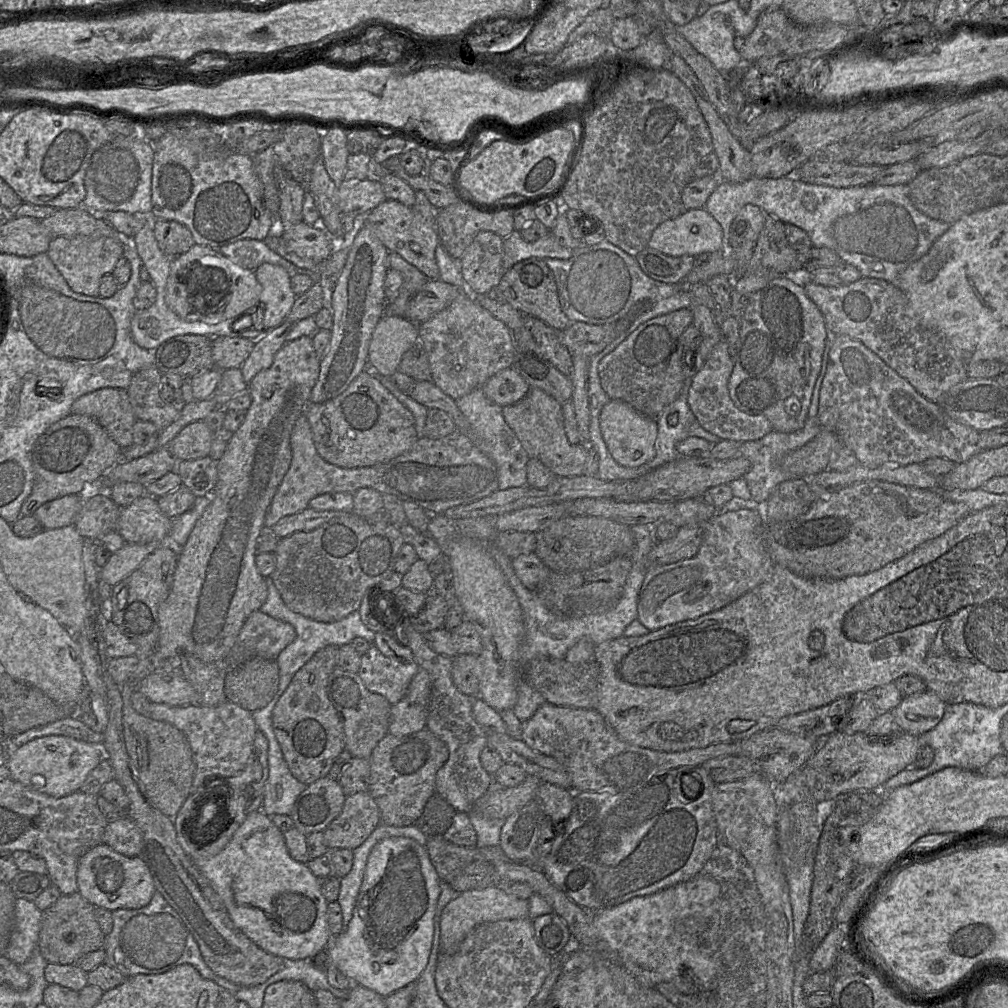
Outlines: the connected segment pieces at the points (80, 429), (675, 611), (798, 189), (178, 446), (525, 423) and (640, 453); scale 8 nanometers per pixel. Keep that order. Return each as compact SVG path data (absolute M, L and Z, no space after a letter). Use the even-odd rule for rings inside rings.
M70 413L52 424L33 445L33 487L22 503L20 515L31 516L42 504L62 496L84 494L86 498L103 475L122 461L122 449L89 415Z
M766 502L754 505L757 509L720 510L714 517L703 523L702 543L694 556L671 564L647 566L638 594L637 620L649 631L654 631L668 625L696 619L725 607L769 580L773 574L774 562L763 542L763 527L767 524Z
M796 175L780 178L752 177L743 182L721 181L704 208L722 227L728 243L730 226L740 209L753 204L768 215L804 230L813 247L835 251L842 262L855 266L865 278L897 282L899 275L924 256L951 224L933 219L912 203L908 184L870 184L847 188L811 184Z
M204 420L193 421L178 432L168 449L178 461L206 457L210 453L213 433Z
M531 388L519 402L502 407L502 414L529 458L540 460L556 477L584 474L589 445L569 442L564 430L562 404L552 396L539 388Z
M610 399L603 406L600 413L600 429L608 451L622 466L639 467L652 460L656 454L656 419L639 414L622 401Z

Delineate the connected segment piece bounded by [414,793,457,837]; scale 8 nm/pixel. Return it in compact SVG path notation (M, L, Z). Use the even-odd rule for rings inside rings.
M434 793L427 801L423 813L414 825L427 837L443 835L452 825L456 814L454 807L438 793Z

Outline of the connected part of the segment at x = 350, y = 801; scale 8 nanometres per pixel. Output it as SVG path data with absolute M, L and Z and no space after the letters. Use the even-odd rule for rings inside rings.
M368 791L346 796L340 814L324 830L331 850L359 847L381 823L378 806Z

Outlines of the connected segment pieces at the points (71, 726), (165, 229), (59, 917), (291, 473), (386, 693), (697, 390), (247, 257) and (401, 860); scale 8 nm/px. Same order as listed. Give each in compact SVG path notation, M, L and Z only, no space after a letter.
M68 716L64 719L35 727L7 738L10 738L11 743L15 747L20 747L33 739L50 735L71 737L97 746L101 746L103 743L103 733L93 731L76 716Z
M154 219L152 228L160 249L170 258L187 252L195 244L190 230L177 221Z
M78 892L61 895L49 908L42 912L38 947L48 963L76 964L84 955L103 949L105 937L95 915L95 907Z
M305 415L295 422L290 437L292 460L265 516L265 527L272 528L280 519L309 508L313 498L327 493L354 493L360 488L372 488L381 494L391 494L401 501L417 504L432 515L444 514L449 508L469 504L498 490L498 474L493 461L465 433L455 431L439 439L420 437L407 452L370 467L342 468L325 461L318 453L312 438L311 426Z
M374 645L361 655L357 672L368 690L384 696L392 705L407 692L419 669L417 662L402 662L383 655Z
M721 340L712 348L704 366L692 378L687 402L699 425L721 440L757 440L773 430L772 424L764 415L752 415L739 410L731 400L728 381L733 370L734 354L735 345L730 346L725 340Z
M242 239L215 250L218 250L222 255L246 269L255 271L261 264L269 263L283 267L290 274L298 272L308 273L313 277L314 282L318 280L318 272L299 270L286 259L272 251L263 240Z
M407 837L378 842L368 856L347 928L337 936L330 936L330 965L383 997L416 983L432 948L440 882L426 846Z

